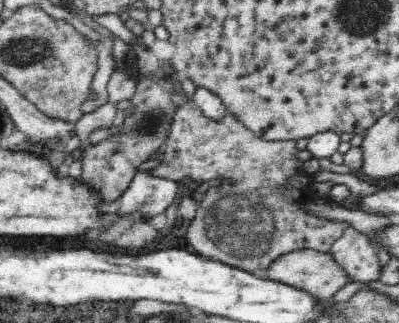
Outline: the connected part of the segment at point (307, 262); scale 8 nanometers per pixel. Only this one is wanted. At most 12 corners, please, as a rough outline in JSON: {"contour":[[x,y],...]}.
{"contour":[[297,249],[258,274],[325,301],[352,282],[331,254]]}

